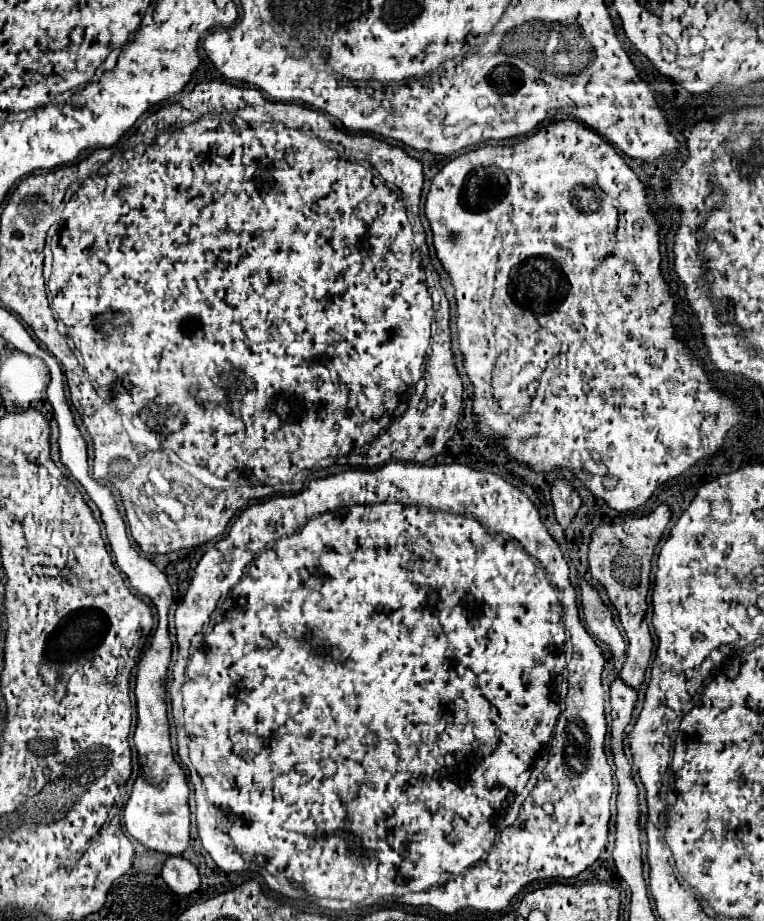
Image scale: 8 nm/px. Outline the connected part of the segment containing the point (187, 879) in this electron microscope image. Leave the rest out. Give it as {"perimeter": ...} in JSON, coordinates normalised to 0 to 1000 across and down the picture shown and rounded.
{"perimeter":[[[219,932],[213,947],[211,947],[216,960],[237,975],[253,971],[260,966],[260,949],[258,942],[245,936],[242,932]]]}

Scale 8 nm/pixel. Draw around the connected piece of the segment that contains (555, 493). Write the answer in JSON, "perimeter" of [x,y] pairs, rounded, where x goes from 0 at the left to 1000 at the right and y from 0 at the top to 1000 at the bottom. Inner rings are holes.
{"perimeter":[[[729,521],[721,530],[721,541],[726,549],[726,562],[737,575],[747,569],[747,565],[755,560],[755,554],[760,549],[760,541],[755,539],[755,532],[737,521]]]}

